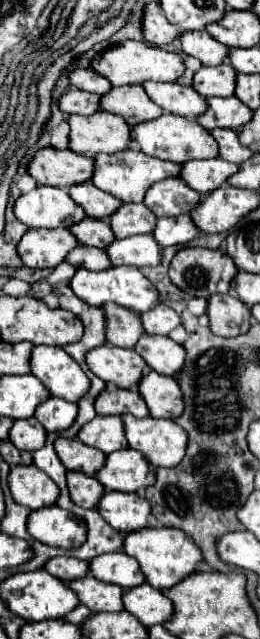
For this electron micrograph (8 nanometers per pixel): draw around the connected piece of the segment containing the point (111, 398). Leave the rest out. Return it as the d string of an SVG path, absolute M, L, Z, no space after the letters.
M106 387L106 391L100 391L100 395L96 397L94 407L98 415L122 415L122 413L132 413L136 417L148 415L148 407L138 389Z

